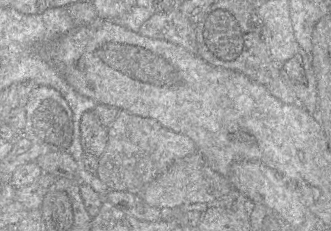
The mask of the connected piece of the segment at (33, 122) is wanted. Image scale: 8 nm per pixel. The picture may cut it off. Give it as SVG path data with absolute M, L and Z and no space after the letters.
M36 86L25 103L26 125L23 131L36 138L49 151L66 151L73 138L73 113L67 101L56 89L48 86Z

